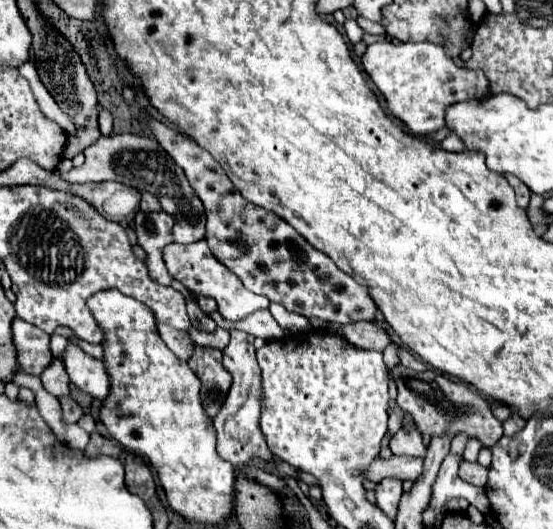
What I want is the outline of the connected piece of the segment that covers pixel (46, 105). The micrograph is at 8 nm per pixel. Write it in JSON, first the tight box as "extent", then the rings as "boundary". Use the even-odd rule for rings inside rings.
{"extent":[33,89,75,133],"boundary":[[[33,89],[33,93],[35,93],[35,99],[37,99],[41,111],[43,111],[51,121],[59,123],[67,133],[75,133],[75,125],[71,123],[71,119],[59,109],[59,105],[55,103],[55,99],[53,99],[45,89]]]}

